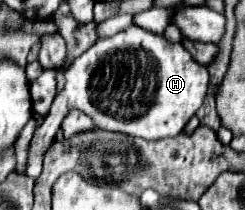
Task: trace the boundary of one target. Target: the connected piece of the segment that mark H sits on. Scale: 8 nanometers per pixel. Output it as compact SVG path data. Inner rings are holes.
M130 25L108 39L98 39L70 65L64 77L64 89L56 95L44 123L30 143L26 175L32 179L40 177L42 153L50 147L70 109L86 113L100 129L156 141L178 135L188 119L202 107L208 91L206 65L194 61L182 43L170 43L162 35L136 25Z

